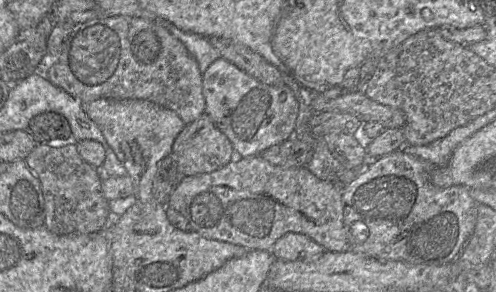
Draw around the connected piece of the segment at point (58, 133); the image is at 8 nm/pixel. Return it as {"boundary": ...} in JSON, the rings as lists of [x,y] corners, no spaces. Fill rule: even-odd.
{"boundary":[[[45,112],[32,118],[26,131],[36,145],[74,143],[67,119],[56,112]]]}

